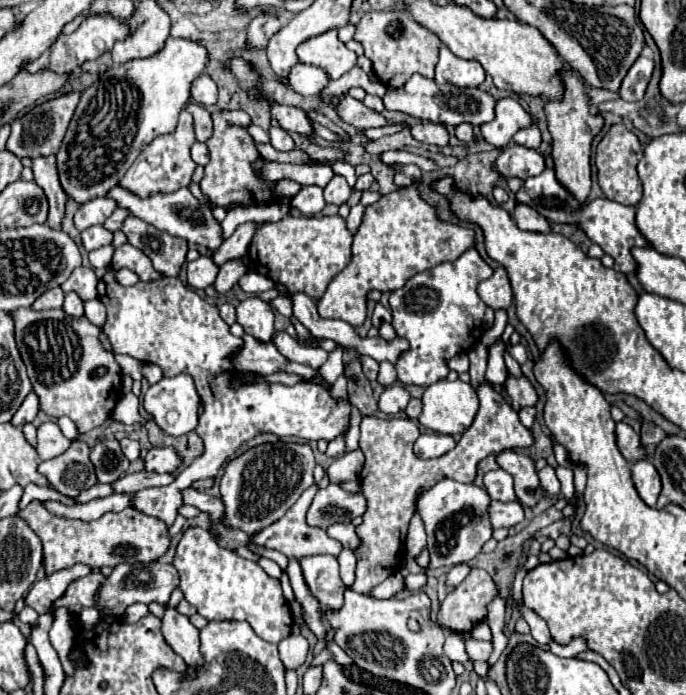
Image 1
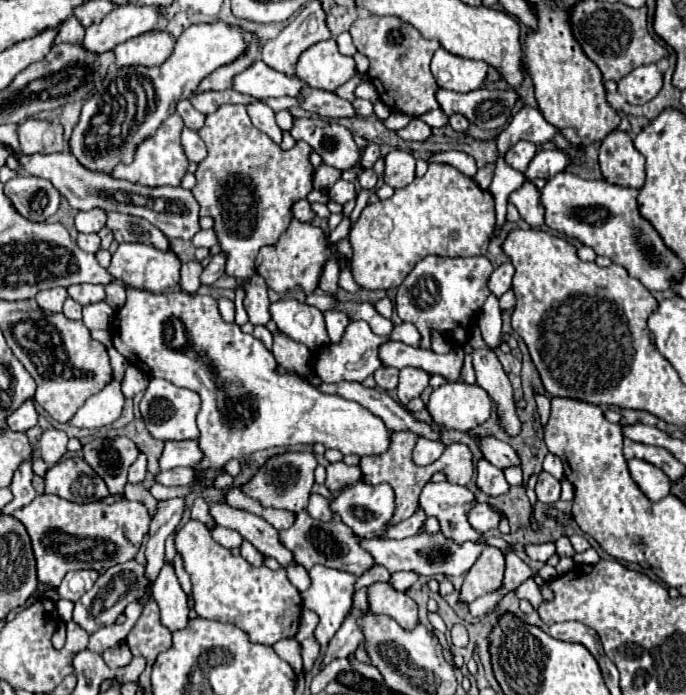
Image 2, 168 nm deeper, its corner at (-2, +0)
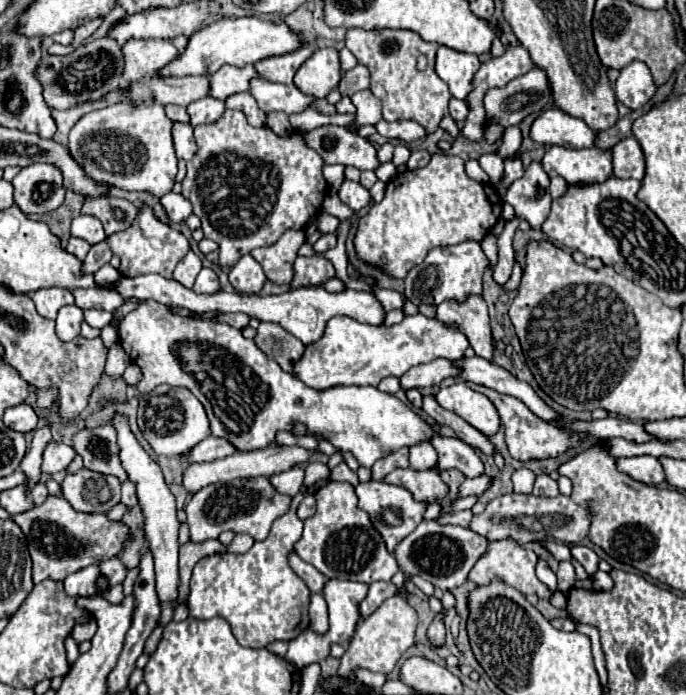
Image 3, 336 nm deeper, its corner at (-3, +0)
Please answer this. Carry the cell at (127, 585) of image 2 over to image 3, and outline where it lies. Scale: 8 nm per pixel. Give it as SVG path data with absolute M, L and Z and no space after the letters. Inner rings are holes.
M94 616L86 618L86 622L78 624L78 626L74 628L74 632L72 632L72 638L74 638L78 644L84 642L84 640L90 640L92 636L94 636Z

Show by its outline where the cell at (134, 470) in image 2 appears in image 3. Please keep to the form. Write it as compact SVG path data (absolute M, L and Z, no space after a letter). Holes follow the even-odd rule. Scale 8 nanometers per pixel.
M126 480L122 484L122 504L126 506L126 512L132 512L132 508L136 506L136 492L134 492L134 484L130 480Z

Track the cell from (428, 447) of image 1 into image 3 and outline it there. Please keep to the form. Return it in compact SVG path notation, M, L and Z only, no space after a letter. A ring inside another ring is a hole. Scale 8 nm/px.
M430 442L410 448L410 468L432 470L432 468L436 468L436 464L438 464L438 454Z

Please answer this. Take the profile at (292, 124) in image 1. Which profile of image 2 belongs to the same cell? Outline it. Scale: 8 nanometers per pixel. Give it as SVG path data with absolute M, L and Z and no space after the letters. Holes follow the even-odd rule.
M295 118L291 126L291 136L295 140L307 142L325 164L339 170L349 170L359 158L359 148L347 128L331 124L321 118Z

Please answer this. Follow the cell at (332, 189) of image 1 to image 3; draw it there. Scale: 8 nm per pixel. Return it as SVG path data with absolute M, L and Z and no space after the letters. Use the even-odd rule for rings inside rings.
M350 180L342 182L338 196L346 206L350 206L356 212L370 204L370 192L362 184L356 184L356 182L350 182Z

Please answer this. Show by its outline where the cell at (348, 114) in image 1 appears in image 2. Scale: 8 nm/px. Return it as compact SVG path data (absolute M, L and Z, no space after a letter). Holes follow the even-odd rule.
M305 86L299 94L303 98L303 108L307 112L325 116L325 118L351 118L355 116L353 104L339 98L335 92L327 92L327 90L311 90L309 86Z

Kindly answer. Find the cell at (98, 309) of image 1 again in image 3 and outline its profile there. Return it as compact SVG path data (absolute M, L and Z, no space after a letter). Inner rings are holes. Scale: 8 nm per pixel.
M84 310L84 320L92 326L92 328L104 328L110 324L112 320L112 312L106 310Z

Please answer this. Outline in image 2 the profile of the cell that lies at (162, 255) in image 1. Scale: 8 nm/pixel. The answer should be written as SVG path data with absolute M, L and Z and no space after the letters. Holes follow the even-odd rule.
M109 212L107 216L109 216L107 226L113 230L117 242L143 242L163 252L173 252L169 238L159 228L145 222L143 218L135 218L119 212Z

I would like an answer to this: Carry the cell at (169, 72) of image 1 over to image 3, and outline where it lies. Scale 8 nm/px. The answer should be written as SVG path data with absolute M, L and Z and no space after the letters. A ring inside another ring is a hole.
M244 16L244 18L222 18L212 22L210 26L204 26L198 30L186 48L184 54L180 54L174 62L164 66L160 74L212 74L214 70L222 68L224 64L242 68L246 64L256 64L258 60L270 58L270 56L282 56L288 52L294 52L302 46L300 34L290 30L282 20L280 22L268 22L256 16Z

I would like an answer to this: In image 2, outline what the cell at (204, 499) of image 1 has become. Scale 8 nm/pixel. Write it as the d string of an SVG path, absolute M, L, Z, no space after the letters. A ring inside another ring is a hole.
M227 502L211 504L209 514L213 516L213 520L219 526L237 530L259 552L263 552L265 556L275 558L281 566L289 566L293 562L293 554L285 546L281 546L281 542L277 538L279 532L265 518L255 516L255 514L251 514L247 510L231 508Z

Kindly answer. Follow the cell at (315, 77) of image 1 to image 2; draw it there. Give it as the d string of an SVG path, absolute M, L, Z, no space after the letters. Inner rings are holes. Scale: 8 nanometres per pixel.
M259 58L245 72L237 74L237 78L233 82L233 88L237 92L249 94L259 100L269 98L269 96L299 96L303 86L305 86L305 82L299 80L297 76L281 74L281 72L269 68Z

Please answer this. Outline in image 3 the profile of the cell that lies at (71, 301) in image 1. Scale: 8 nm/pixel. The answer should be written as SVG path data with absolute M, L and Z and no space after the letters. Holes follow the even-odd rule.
M64 306L56 316L56 334L60 340L70 342L80 334L82 310L78 306Z

